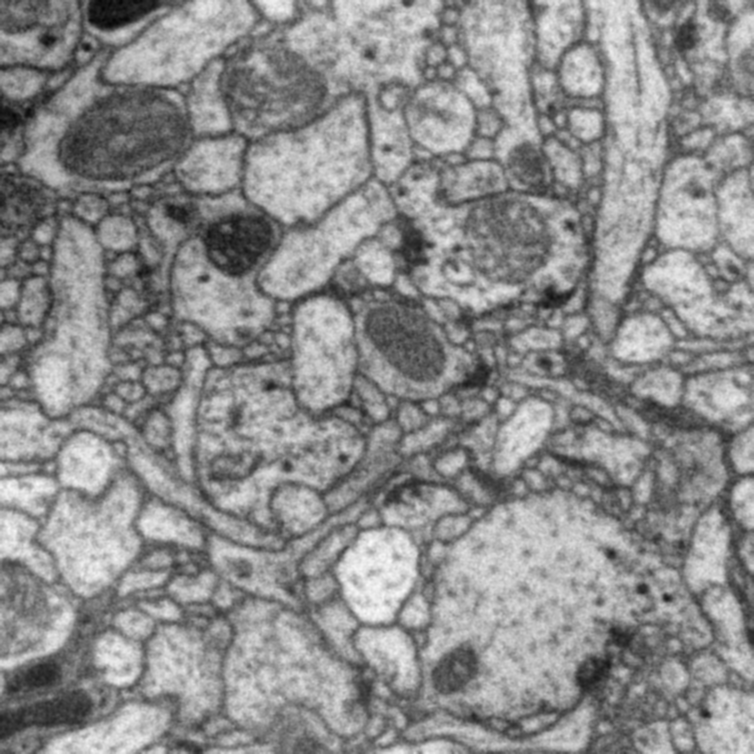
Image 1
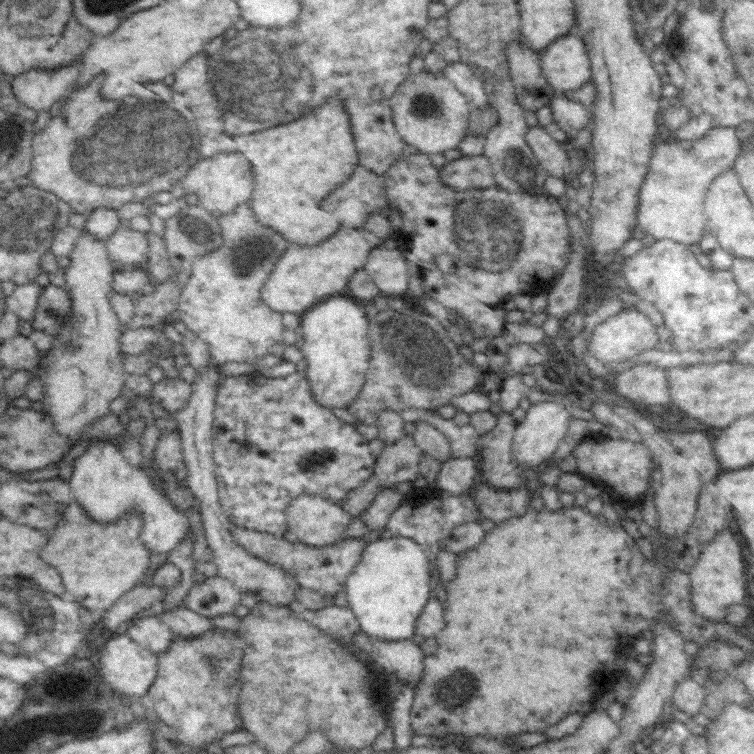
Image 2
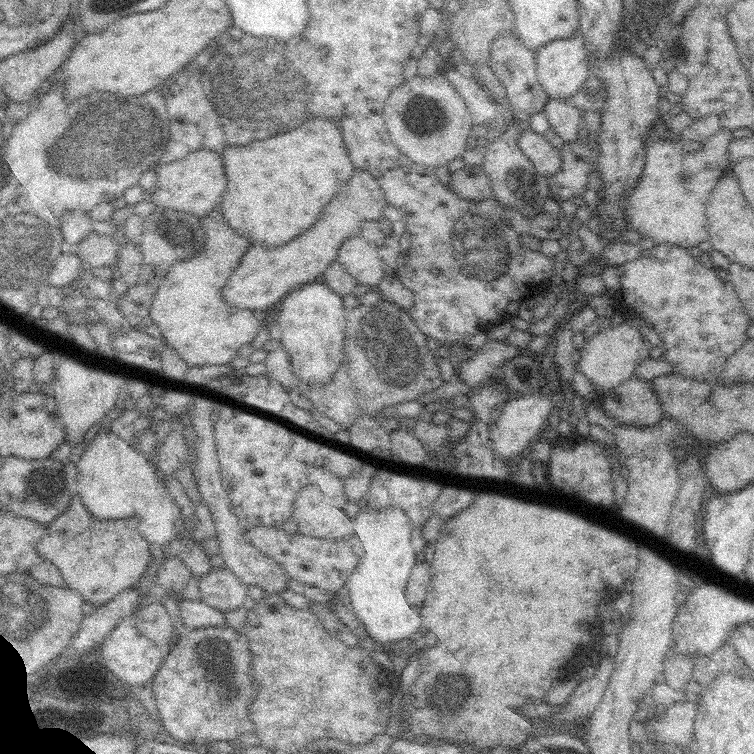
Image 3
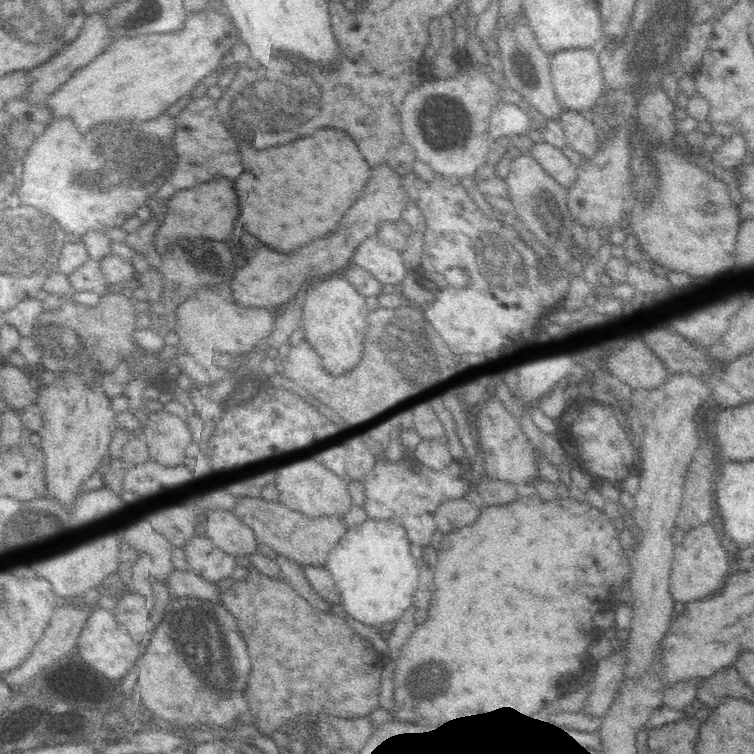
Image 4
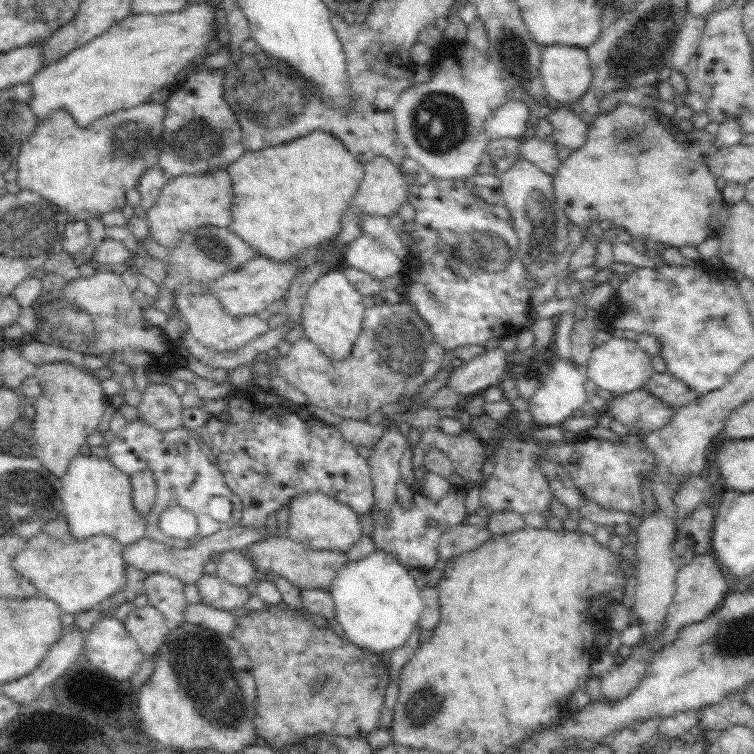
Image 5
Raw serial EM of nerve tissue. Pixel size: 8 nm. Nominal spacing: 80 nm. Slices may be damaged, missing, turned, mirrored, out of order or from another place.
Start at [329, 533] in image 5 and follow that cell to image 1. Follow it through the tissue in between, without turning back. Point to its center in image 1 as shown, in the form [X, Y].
[302, 510]

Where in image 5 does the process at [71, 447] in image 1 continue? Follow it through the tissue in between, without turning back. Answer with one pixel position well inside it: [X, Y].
[97, 499]

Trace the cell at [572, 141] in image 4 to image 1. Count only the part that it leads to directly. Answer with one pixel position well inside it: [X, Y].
[588, 123]

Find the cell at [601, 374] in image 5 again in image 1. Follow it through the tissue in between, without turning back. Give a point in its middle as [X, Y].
[641, 338]

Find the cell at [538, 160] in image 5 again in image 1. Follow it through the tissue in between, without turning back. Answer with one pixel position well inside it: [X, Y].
[566, 164]

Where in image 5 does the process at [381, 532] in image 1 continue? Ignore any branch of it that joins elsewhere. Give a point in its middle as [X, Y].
[376, 601]

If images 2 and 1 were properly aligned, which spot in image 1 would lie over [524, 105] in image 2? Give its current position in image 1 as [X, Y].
[535, 113]

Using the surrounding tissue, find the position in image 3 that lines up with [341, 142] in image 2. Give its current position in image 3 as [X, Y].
[338, 149]

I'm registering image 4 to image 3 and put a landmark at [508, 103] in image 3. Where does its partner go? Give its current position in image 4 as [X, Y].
[527, 110]

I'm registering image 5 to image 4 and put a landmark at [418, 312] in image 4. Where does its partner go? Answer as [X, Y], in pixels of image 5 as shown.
[411, 306]

